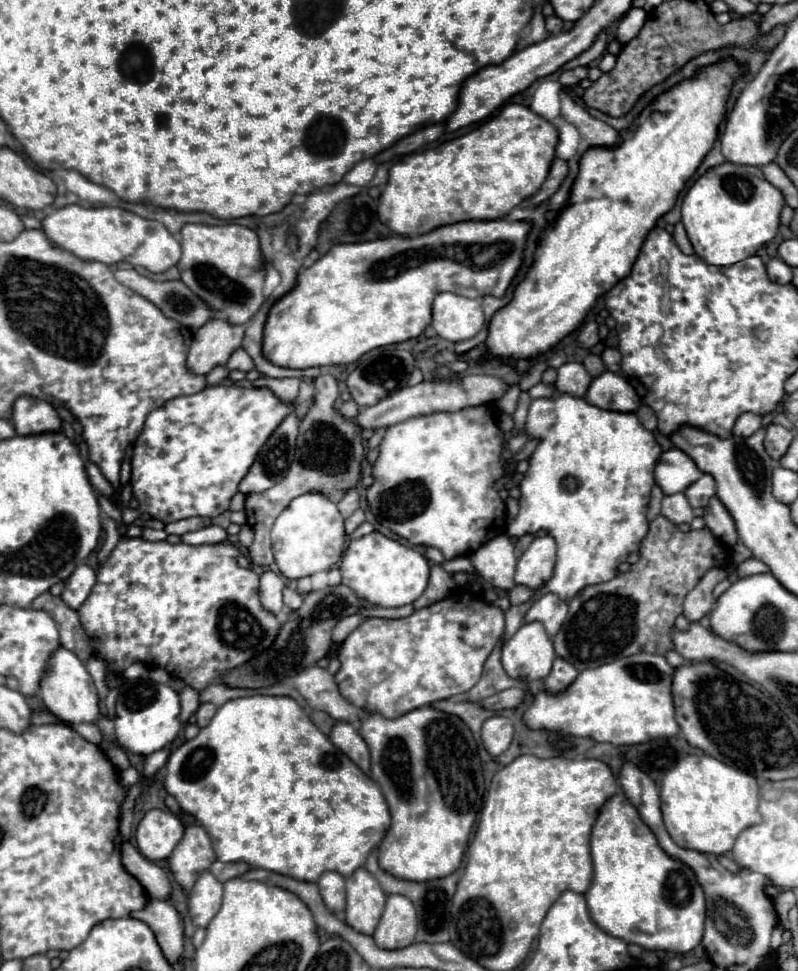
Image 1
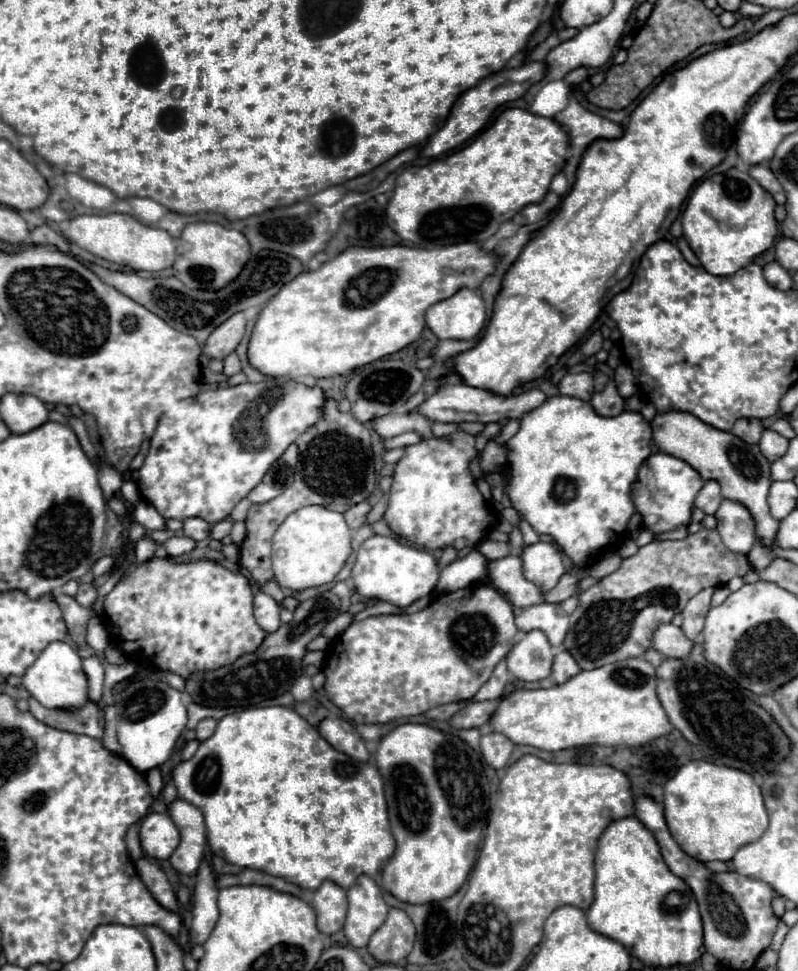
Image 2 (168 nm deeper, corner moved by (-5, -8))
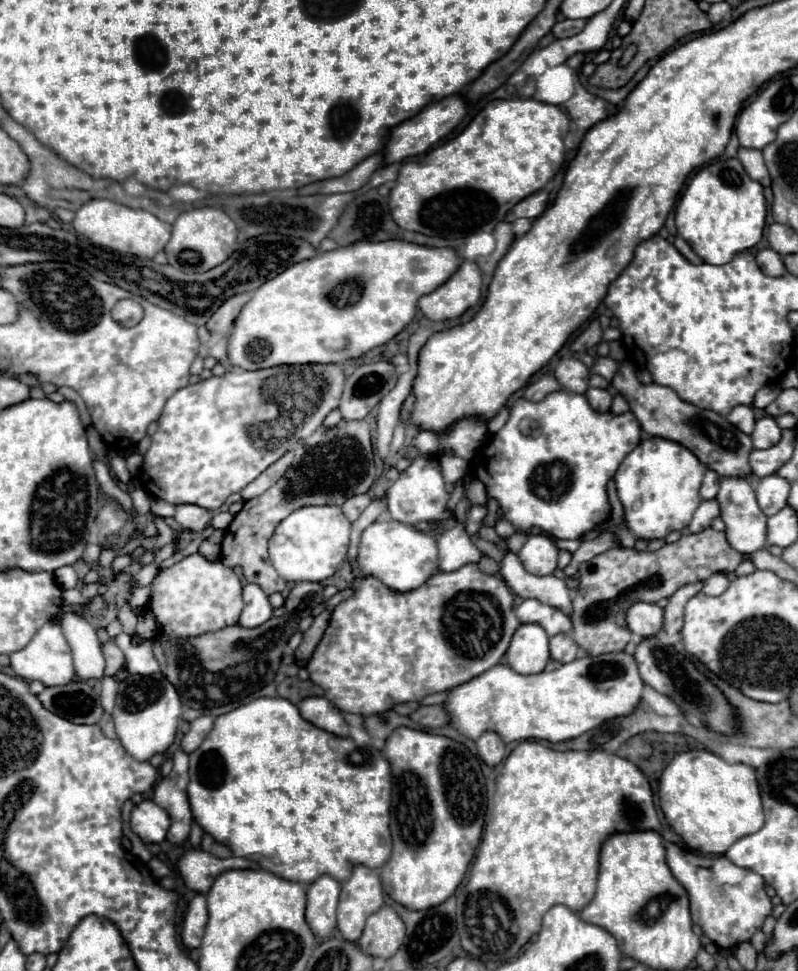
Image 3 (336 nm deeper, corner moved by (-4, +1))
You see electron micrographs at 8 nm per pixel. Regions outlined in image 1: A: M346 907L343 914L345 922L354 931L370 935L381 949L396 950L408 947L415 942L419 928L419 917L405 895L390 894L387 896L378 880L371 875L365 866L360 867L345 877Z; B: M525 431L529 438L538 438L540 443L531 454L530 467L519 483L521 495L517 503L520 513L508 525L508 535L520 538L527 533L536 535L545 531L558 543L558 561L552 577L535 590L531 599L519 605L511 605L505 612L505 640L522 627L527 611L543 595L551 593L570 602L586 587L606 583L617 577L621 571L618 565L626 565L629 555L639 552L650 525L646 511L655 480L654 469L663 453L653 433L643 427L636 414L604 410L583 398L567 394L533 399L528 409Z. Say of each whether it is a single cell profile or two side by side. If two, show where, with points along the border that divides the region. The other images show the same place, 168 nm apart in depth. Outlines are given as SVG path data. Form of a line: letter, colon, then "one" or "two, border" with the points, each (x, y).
A: two, border (387, 896), (381, 916), (371, 936)
B: one

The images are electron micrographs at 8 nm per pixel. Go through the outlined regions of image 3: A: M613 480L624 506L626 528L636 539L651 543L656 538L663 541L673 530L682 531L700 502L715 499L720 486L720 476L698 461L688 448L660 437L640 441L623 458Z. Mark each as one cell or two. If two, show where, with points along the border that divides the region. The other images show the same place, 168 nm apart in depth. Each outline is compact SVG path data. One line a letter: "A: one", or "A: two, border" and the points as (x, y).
A: two, border (708, 468), (703, 474), (698, 489), (698, 494), (703, 500)

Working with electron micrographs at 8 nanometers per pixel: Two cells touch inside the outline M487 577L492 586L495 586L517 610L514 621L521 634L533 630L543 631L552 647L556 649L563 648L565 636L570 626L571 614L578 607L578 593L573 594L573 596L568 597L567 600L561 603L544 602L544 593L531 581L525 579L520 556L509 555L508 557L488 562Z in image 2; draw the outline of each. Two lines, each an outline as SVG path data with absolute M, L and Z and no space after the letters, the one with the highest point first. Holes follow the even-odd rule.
M509 555L488 562L487 577L492 586L511 602L515 610L523 610L544 602L544 593L525 579L520 556Z
M576 593L561 603L543 602L523 610L517 609L514 621L521 634L533 630L543 631L552 647L561 649L570 626L571 614L578 603Z

